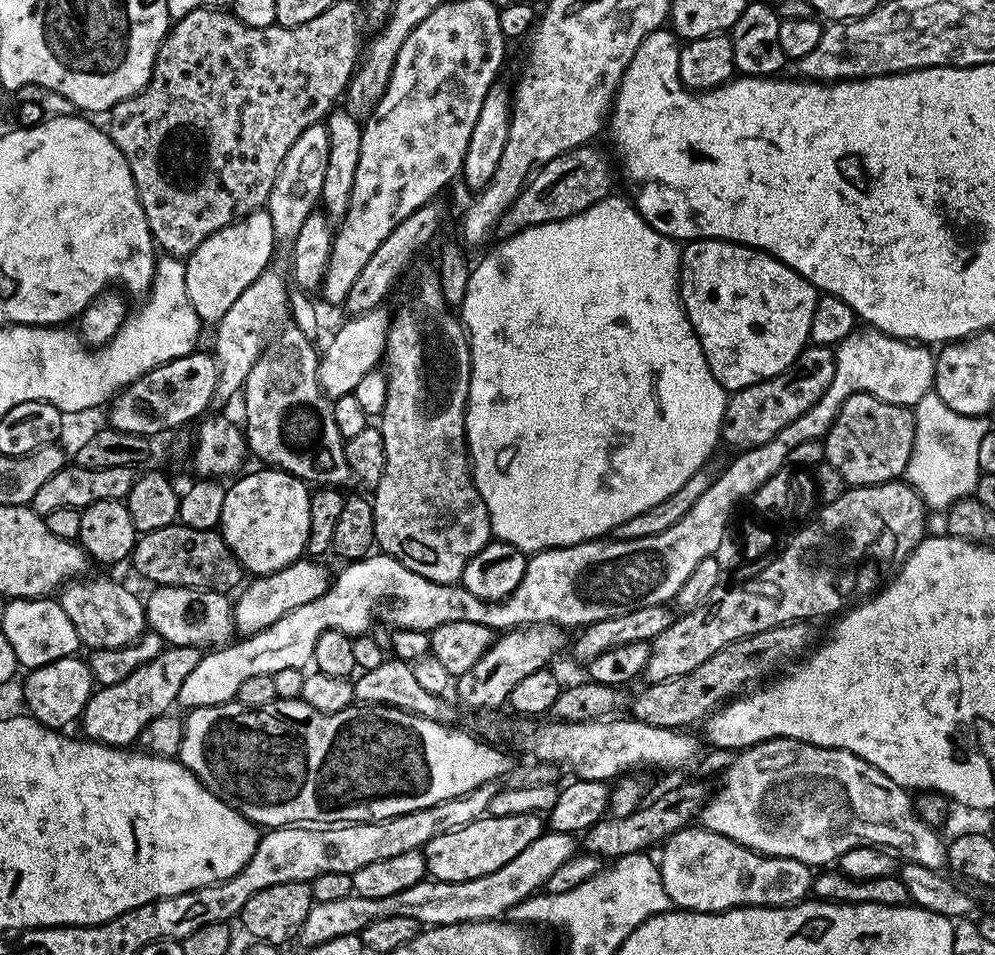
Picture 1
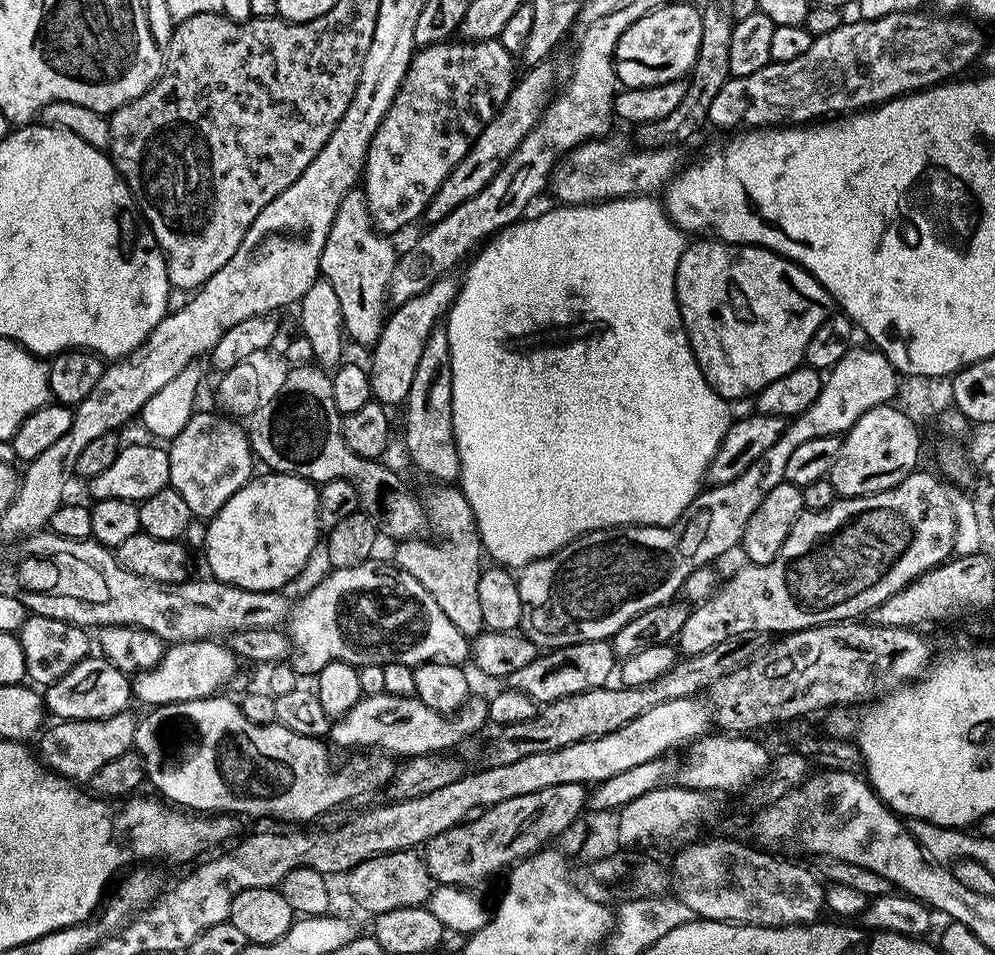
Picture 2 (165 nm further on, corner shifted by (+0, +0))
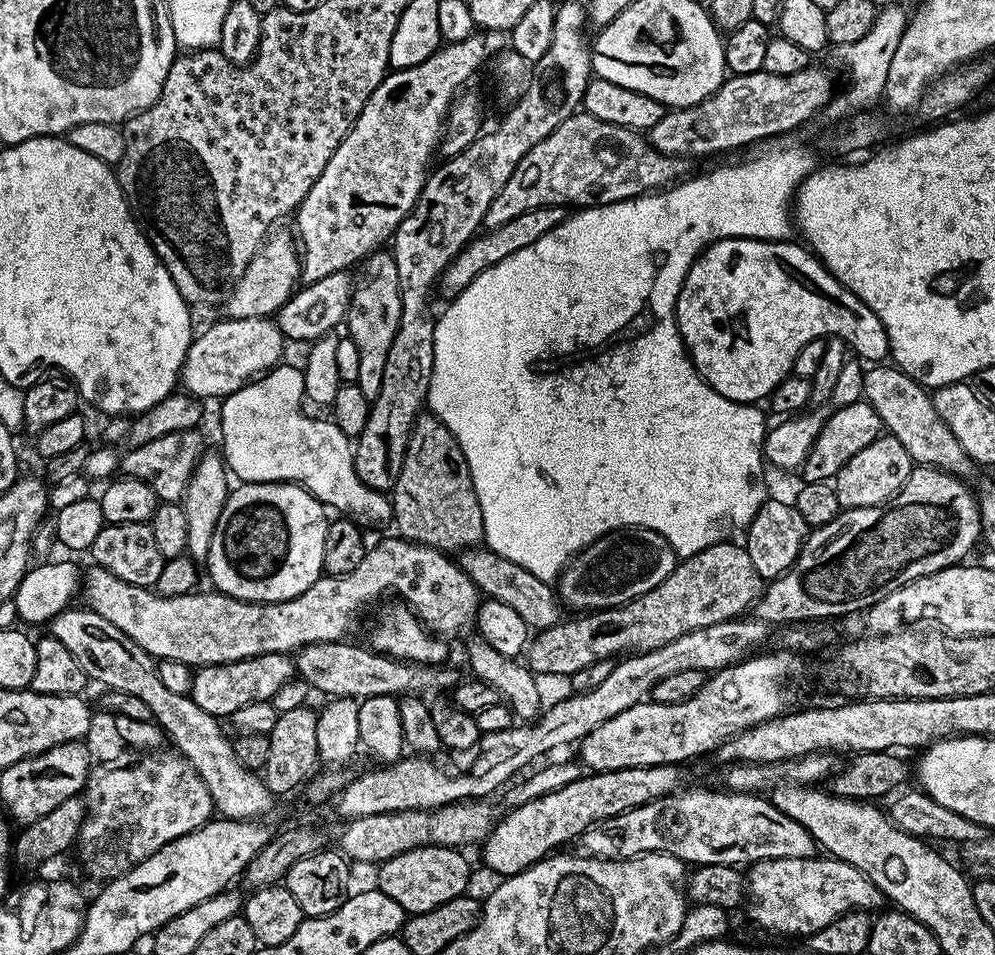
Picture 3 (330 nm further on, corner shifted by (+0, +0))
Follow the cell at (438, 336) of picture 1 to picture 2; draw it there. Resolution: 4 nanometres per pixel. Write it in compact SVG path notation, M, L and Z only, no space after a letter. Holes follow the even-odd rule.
M436 486L422 503L428 514L428 523L444 540L428 540L429 538L413 538L401 540L395 545L395 563L402 570L414 574L426 590L430 590L430 598L438 602L442 614L458 626L461 637L475 638L485 631L482 622L482 606L478 606L478 582L482 571L480 556L482 545L480 533L476 531L476 519L470 502L463 491L456 486Z

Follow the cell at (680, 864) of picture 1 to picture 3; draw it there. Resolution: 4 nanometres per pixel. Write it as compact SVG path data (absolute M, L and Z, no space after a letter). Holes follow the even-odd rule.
M778 858L759 860L746 872L748 916L760 928L780 936L812 936L830 926L842 914L857 910L880 910L885 907L883 894L862 874L846 862L835 858Z

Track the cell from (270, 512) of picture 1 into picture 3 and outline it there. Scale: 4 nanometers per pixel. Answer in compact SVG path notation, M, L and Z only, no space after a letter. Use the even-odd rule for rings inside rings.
M245 484L233 487L228 493L228 501L222 506L222 514L218 518L218 526L214 526L214 538L210 542L210 550L206 567L208 567L208 576L212 579L211 587L218 592L225 592L228 596L233 596L239 600L249 600L252 604L273 604L274 602L286 602L298 598L314 582L319 580L324 572L324 563L322 562L322 550L326 546L326 530L330 523L329 517L324 517L326 513L325 505L321 504L316 497L308 493L307 488L301 488L299 484Z

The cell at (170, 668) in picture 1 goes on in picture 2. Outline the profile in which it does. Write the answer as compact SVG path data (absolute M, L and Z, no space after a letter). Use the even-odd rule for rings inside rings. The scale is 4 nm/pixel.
M125 710L101 720L62 720L53 723L53 728L39 737L39 759L65 780L88 782L96 771L106 765L106 762L118 758L135 745L138 720L130 713L131 711Z

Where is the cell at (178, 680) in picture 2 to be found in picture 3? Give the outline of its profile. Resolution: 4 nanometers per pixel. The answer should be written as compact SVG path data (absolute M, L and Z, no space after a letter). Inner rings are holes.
M264 652L260 656L251 656L245 660L238 660L235 664L206 664L197 667L192 673L192 691L190 693L192 701L206 714L217 718L230 718L242 706L250 702L271 701L272 696L287 684L288 680L293 679L294 664L291 659L283 652Z

